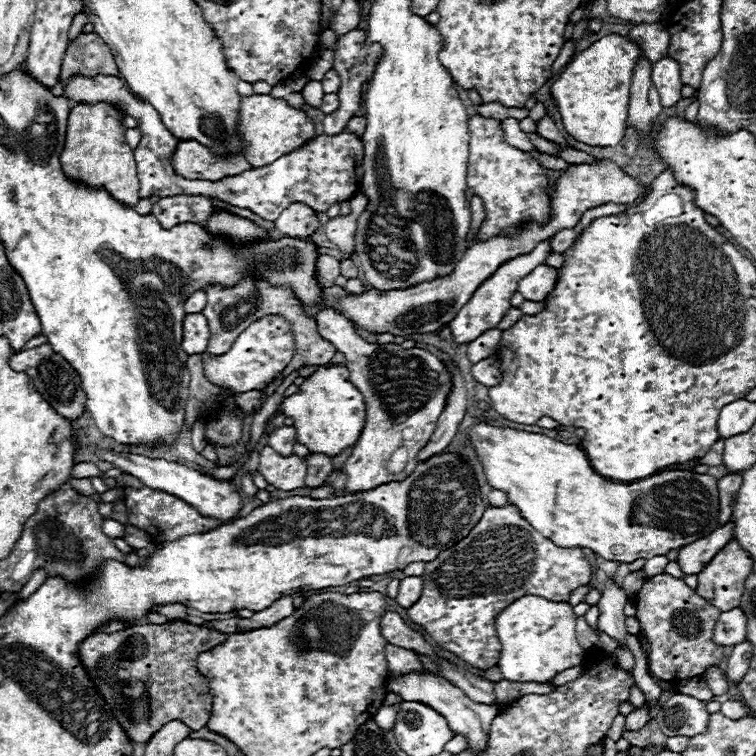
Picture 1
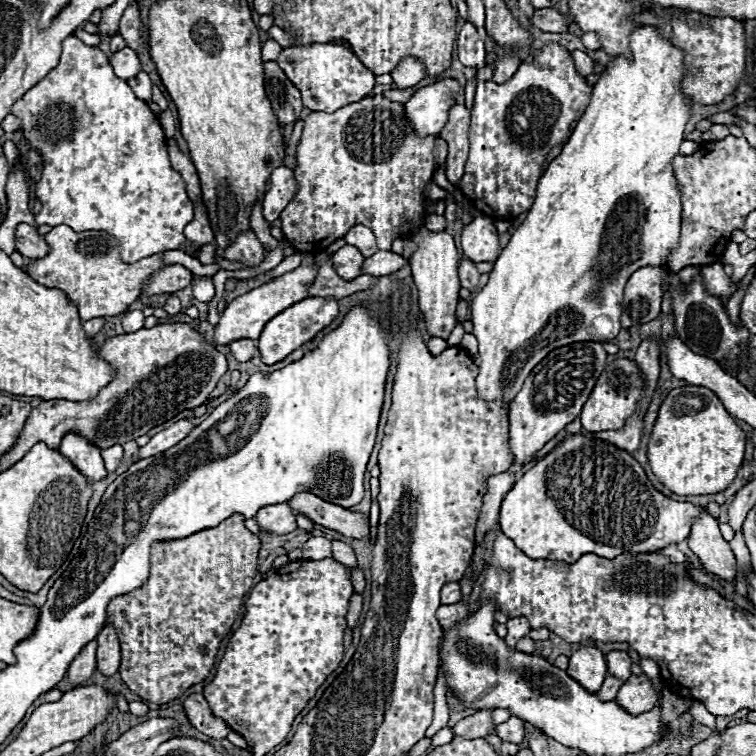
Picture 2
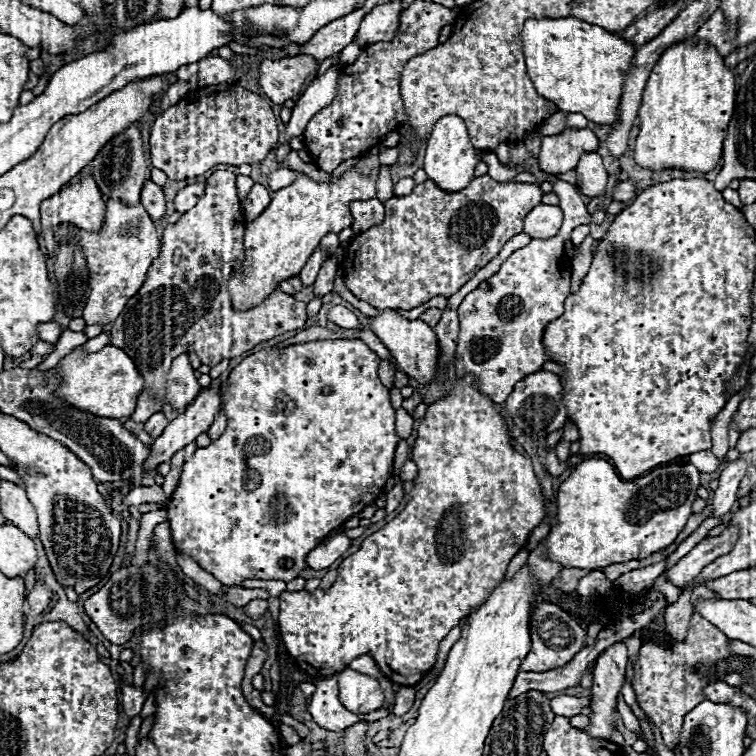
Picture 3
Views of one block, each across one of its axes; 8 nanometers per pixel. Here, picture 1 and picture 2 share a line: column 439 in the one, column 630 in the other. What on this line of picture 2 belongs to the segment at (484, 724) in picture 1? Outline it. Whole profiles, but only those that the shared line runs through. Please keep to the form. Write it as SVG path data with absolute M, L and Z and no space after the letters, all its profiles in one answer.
M632 674L622 684L616 700L630 714L642 714L642 712L648 712L656 706L658 692L646 674L638 674L638 676Z

